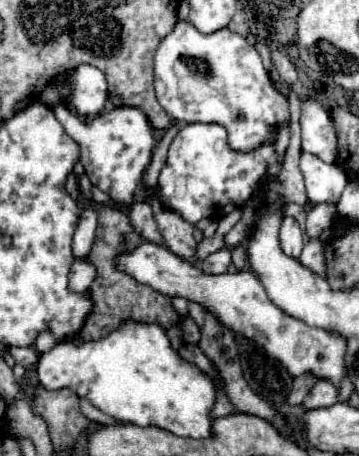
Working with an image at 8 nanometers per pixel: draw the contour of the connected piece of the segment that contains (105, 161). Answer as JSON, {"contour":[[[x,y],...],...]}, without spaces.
{"contour":[[[63,105],[53,107],[53,113],[63,125],[65,133],[79,143],[83,151],[79,161],[83,163],[89,181],[105,191],[115,203],[131,203],[133,191],[141,183],[155,147],[153,127],[149,125],[147,117],[135,107],[117,107],[89,123],[81,123],[81,119]]]}

